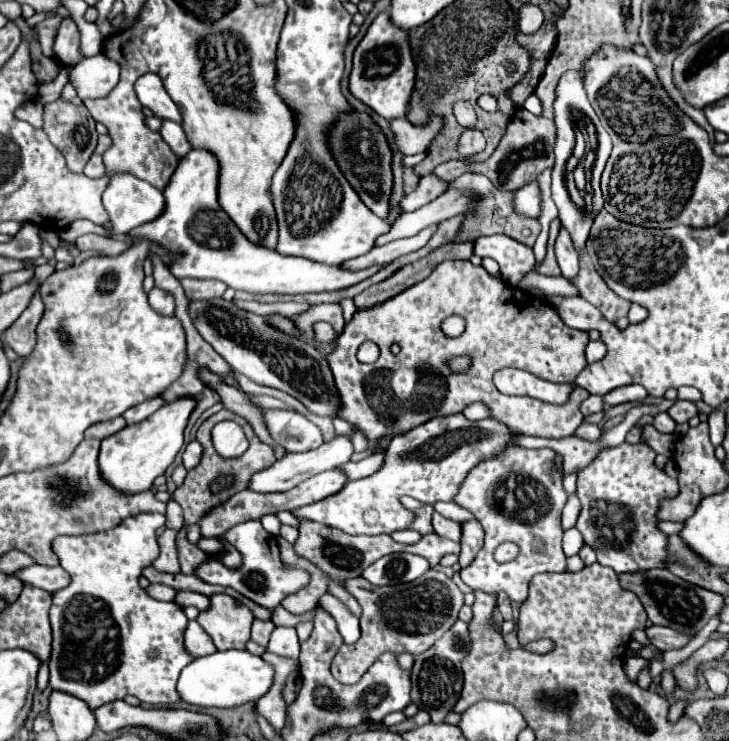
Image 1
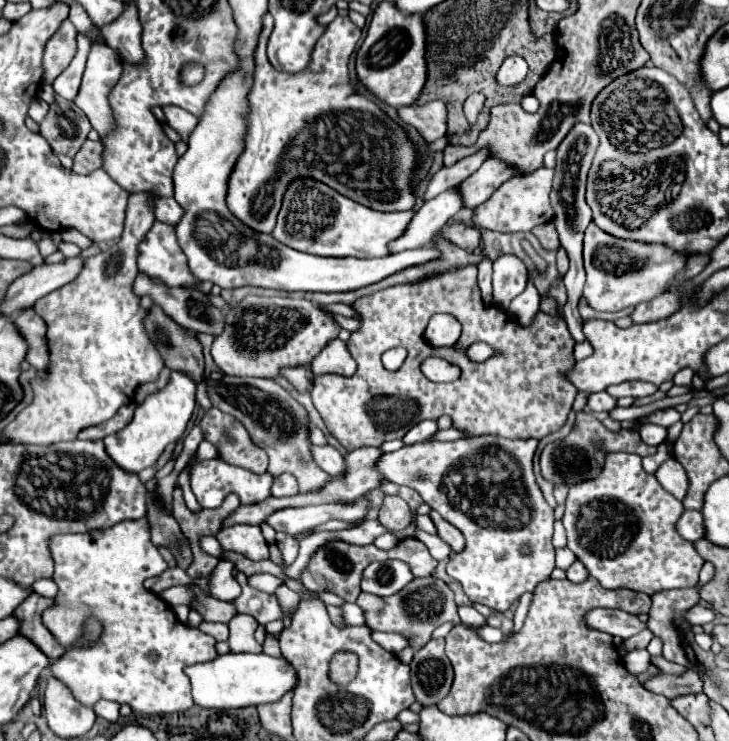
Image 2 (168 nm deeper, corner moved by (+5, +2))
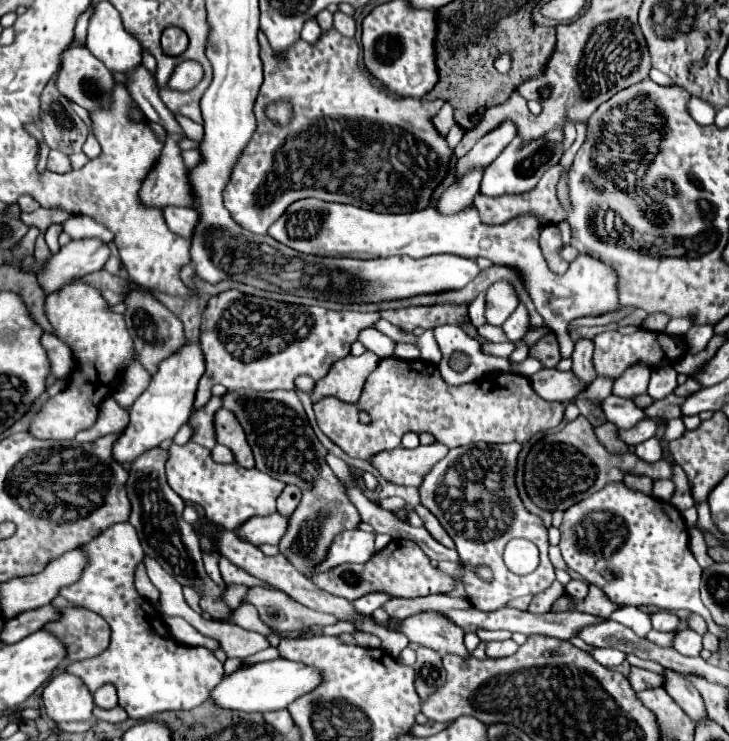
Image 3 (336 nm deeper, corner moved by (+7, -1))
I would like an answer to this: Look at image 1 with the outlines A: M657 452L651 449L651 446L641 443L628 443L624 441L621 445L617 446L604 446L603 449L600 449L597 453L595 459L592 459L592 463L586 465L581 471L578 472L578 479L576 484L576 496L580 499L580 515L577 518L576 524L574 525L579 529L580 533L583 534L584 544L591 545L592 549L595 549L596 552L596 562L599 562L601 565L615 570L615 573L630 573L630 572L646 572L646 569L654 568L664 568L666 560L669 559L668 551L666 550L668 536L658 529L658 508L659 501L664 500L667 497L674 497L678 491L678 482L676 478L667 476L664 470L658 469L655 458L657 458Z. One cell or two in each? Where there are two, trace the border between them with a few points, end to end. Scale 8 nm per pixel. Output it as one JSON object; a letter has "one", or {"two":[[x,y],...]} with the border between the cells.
{"A":"one"}

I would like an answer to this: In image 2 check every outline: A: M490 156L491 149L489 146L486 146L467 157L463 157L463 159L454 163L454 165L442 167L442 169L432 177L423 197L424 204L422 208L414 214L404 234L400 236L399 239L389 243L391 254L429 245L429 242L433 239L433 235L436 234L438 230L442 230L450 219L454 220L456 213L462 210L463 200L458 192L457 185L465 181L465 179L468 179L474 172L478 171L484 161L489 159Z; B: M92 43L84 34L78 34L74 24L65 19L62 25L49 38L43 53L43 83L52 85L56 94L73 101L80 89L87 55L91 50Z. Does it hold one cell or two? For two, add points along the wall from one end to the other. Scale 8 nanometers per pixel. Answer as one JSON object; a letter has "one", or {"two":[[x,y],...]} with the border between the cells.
{"A":{"two":[[456,187],[452,186],[424,200]]},"B":{"two":[[78,34],[76,36],[76,53],[64,70],[52,82],[52,85]]}}

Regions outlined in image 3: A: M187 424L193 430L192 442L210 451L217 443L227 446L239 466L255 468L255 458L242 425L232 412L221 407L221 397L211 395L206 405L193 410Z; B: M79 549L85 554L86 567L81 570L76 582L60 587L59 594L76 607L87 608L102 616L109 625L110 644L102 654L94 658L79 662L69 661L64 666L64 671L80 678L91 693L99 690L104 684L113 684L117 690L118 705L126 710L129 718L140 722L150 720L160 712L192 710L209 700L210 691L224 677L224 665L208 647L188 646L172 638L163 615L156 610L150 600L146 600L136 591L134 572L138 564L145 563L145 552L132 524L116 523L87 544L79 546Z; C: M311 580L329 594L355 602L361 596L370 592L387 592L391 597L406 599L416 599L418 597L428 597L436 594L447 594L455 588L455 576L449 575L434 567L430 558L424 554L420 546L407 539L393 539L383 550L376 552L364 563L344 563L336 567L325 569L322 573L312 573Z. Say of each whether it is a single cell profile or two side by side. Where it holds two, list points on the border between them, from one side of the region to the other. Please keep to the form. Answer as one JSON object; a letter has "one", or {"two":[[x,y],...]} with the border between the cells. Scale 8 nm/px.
{"A":{"two":[[220,406],[212,415],[212,428],[216,443]]},"B":"one","C":"one"}

